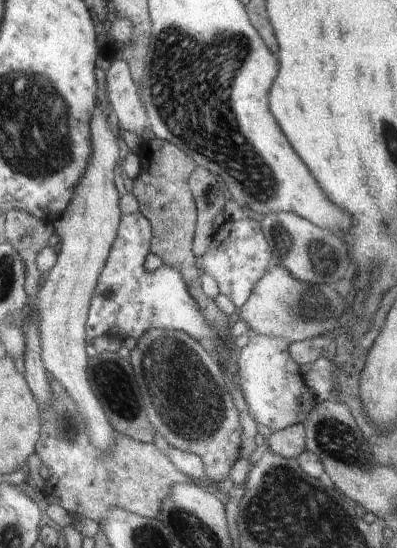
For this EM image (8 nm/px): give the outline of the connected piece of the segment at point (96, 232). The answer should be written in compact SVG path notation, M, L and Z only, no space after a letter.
M98 104L92 120L90 120L90 144L92 144L92 156L90 156L90 164L86 174L82 176L82 180L75 186L74 194L68 203L68 206L60 212L59 218L53 220L55 234L62 241L62 248L57 254L57 261L53 268L46 276L46 282L40 287L40 292L36 296L36 310L40 316L40 346L41 358L44 368L48 371L51 378L54 378L68 394L70 398L76 402L86 428L88 428L88 436L90 442L100 450L106 452L112 442L114 442L115 430L110 426L110 422L106 420L106 413L101 407L99 397L95 395L89 383L87 375L88 355L86 354L86 321L92 295L94 294L97 283L102 277L102 270L108 258L110 248L117 235L117 229L121 219L122 212L120 210L120 197L114 181L114 166L118 164L120 158L120 150L116 135L110 130L107 123L108 107L106 104Z

